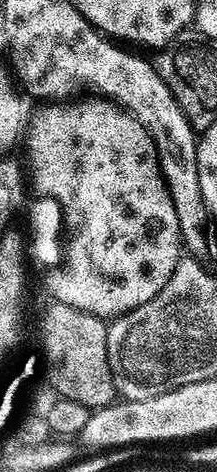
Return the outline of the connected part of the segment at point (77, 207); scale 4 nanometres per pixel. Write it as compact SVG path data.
M100 99L104 101L66 101L63 105L48 105L52 103L46 103L43 109L35 108L33 112L29 115L28 124L24 129L24 143L26 141L26 165L30 168L30 175L28 171L28 181L34 184L34 193L39 197L51 197L52 199L56 199L56 202L59 203L62 208L62 213L65 217L64 225L68 230L68 236L64 241L64 256L61 258L61 262L57 267L51 268L49 270L50 273L46 277L46 289L51 293L51 298L54 301L59 301L60 303L64 303L68 307L76 307L80 311L84 311L85 313L91 313L92 315L96 315L97 317L103 319L113 319L116 317L122 317L128 311L132 311L136 307L140 307L144 303L148 303L148 299L152 299L156 294L161 291L164 287L164 283L168 283L168 279L172 279L172 271L176 271L176 267L178 266L178 262L184 253L184 242L182 240L182 231L180 229L180 223L176 217L176 207L172 205L172 195L168 187L166 186L166 180L162 178L162 168L160 167L160 163L158 162L158 149L154 146L154 140L150 137L150 132L147 131L145 126L138 121L137 117L130 111L130 109L123 107L121 104L115 103L110 99Z

